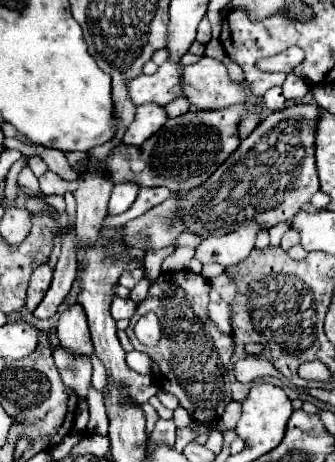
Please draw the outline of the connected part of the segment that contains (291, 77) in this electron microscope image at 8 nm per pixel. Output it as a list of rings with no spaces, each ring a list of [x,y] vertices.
[[[288,73],[288,79],[284,81],[282,89],[284,89],[286,99],[302,99],[310,91],[310,87],[300,77],[296,77],[294,73]]]

